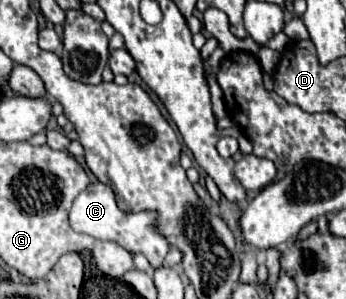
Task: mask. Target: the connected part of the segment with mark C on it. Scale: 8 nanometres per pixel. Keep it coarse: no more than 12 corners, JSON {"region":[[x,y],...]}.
{"region":[[99,181],[75,199],[77,233],[115,241],[163,265],[169,241],[155,211],[125,213]]}

